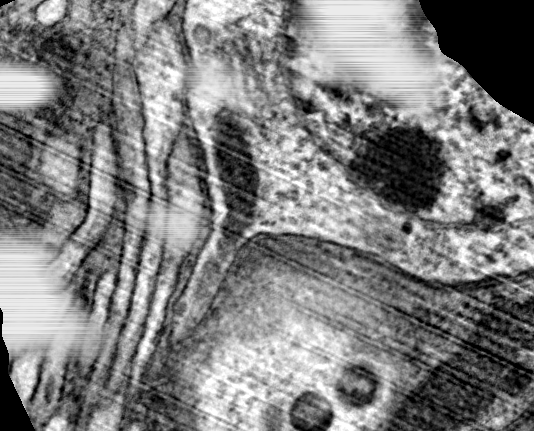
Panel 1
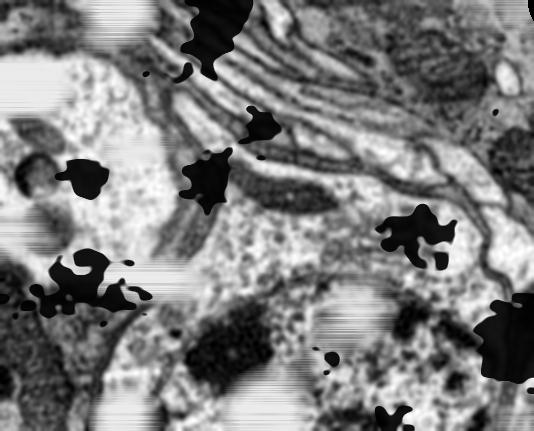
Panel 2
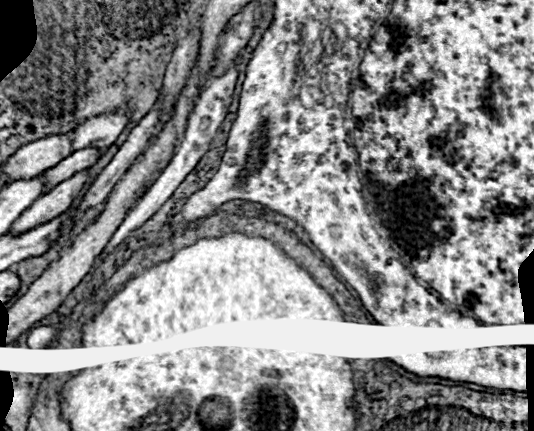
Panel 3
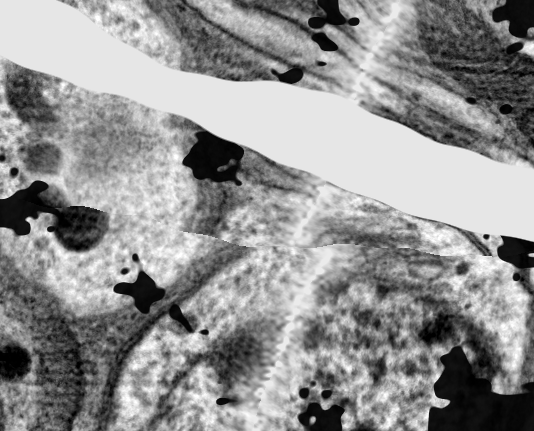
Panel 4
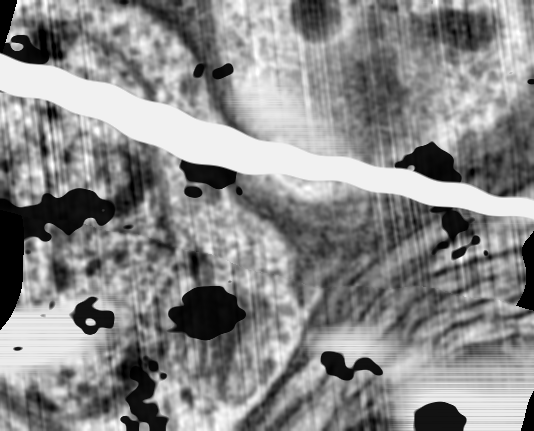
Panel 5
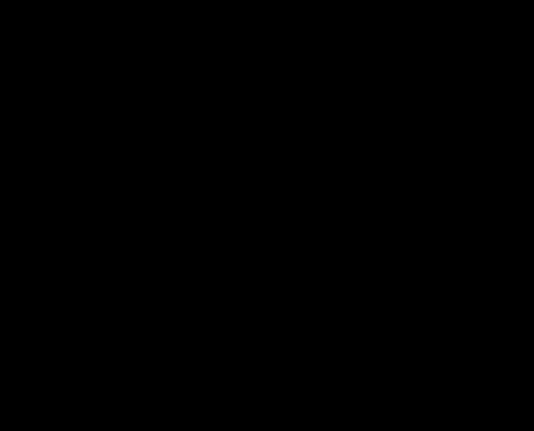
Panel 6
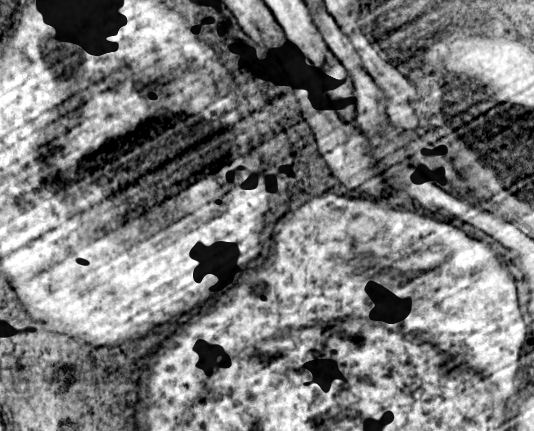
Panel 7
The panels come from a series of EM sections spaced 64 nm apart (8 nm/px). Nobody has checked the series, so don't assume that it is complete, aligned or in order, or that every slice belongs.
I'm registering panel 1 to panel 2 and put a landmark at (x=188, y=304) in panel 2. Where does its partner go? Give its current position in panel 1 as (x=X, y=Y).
(x=374, y=226)

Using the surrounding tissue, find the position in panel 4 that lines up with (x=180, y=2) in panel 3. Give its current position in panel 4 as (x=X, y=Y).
(x=462, y=73)

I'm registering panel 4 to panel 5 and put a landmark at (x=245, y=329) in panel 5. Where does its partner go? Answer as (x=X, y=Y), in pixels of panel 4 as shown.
(x=345, y=231)

